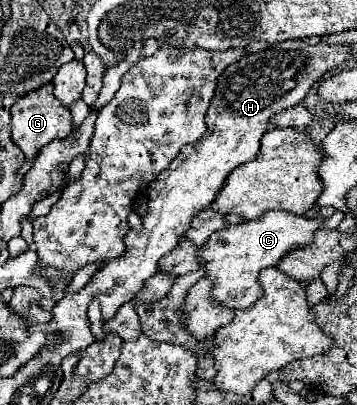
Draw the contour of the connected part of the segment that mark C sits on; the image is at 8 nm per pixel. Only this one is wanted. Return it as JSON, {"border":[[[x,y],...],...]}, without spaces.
{"border":[[[283,210],[265,212],[259,220],[249,220],[243,224],[231,224],[219,232],[213,232],[199,248],[199,260],[205,262],[207,276],[215,280],[213,298],[229,308],[247,308],[263,296],[259,286],[259,272],[269,266],[277,266],[283,256],[291,250],[309,246],[315,232],[321,228],[325,218],[307,218]]]}

